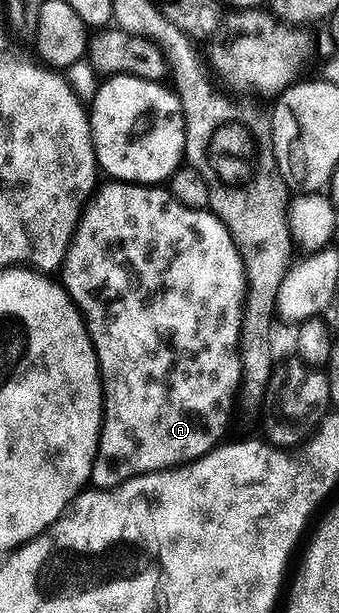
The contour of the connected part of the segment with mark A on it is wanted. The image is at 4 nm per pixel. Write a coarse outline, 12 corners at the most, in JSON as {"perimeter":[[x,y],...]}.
{"perimeter":[[160,184],[59,270],[101,375],[98,489],[197,461],[241,391],[245,264]]}

